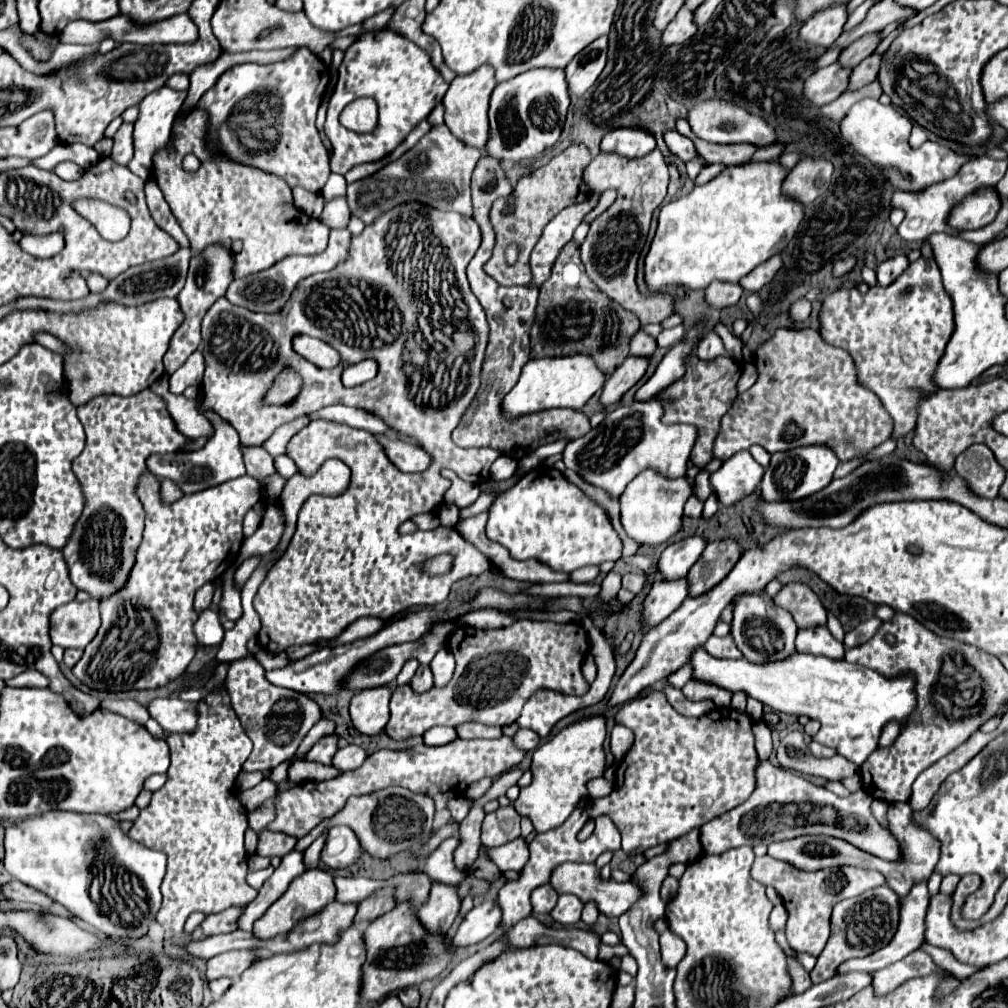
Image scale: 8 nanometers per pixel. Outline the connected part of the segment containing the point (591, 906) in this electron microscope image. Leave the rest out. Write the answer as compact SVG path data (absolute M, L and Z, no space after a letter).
M591 901L584 906L581 919L587 925L587 927L593 928L598 915L599 912L597 910L596 904Z

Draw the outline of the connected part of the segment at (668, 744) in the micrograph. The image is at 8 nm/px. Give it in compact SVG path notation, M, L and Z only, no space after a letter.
M652 691L646 697L636 697L624 703L614 715L614 723L634 731L634 745L620 763L616 773L618 781L614 781L612 793L602 799L592 799L586 811L592 817L606 815L614 821L622 835L622 851L626 855L636 855L654 845L670 843L734 809L752 795L760 757L754 747L752 719L748 713L734 711L732 707L716 707L702 717L684 717L668 703L662 691Z

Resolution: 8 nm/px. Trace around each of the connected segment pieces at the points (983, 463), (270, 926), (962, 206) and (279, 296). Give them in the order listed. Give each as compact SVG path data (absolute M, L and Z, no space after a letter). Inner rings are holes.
M980 443L970 445L964 453L960 453L954 469L966 481L972 493L986 499L994 499L998 495L998 489L1006 475L992 451Z
M314 867L314 869L308 869L304 871L302 875L298 875L288 891L270 905L270 909L258 919L254 921L254 935L258 939L272 939L276 935L282 935L282 933L288 933L296 927L296 923L300 919L306 919L310 915L316 915L318 911L322 911L328 903L332 903L336 899L336 887L334 887L334 879L330 873L326 873L324 869L320 867Z
M982 187L968 193L960 203L948 213L948 227L952 229L980 229L990 225L1000 211L998 191L992 187Z
M328 253L322 255L310 255L310 257L302 257L302 255L290 255L286 257L282 263L272 265L266 271L260 273L252 273L250 277L244 279L234 279L226 291L226 299L234 305L246 307L250 311L264 311L264 313L278 313L290 299L294 287L308 275L314 273L322 273L322 271L332 271L338 265L338 257L328 257Z

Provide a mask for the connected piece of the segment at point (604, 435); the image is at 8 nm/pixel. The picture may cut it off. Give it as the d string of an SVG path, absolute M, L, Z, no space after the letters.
M658 399L638 401L630 407L618 405L598 427L566 445L562 453L566 469L574 469L590 485L602 487L610 499L618 499L624 487L646 469L652 469L666 479L684 477L696 431L692 425L664 425L660 417L662 403Z

